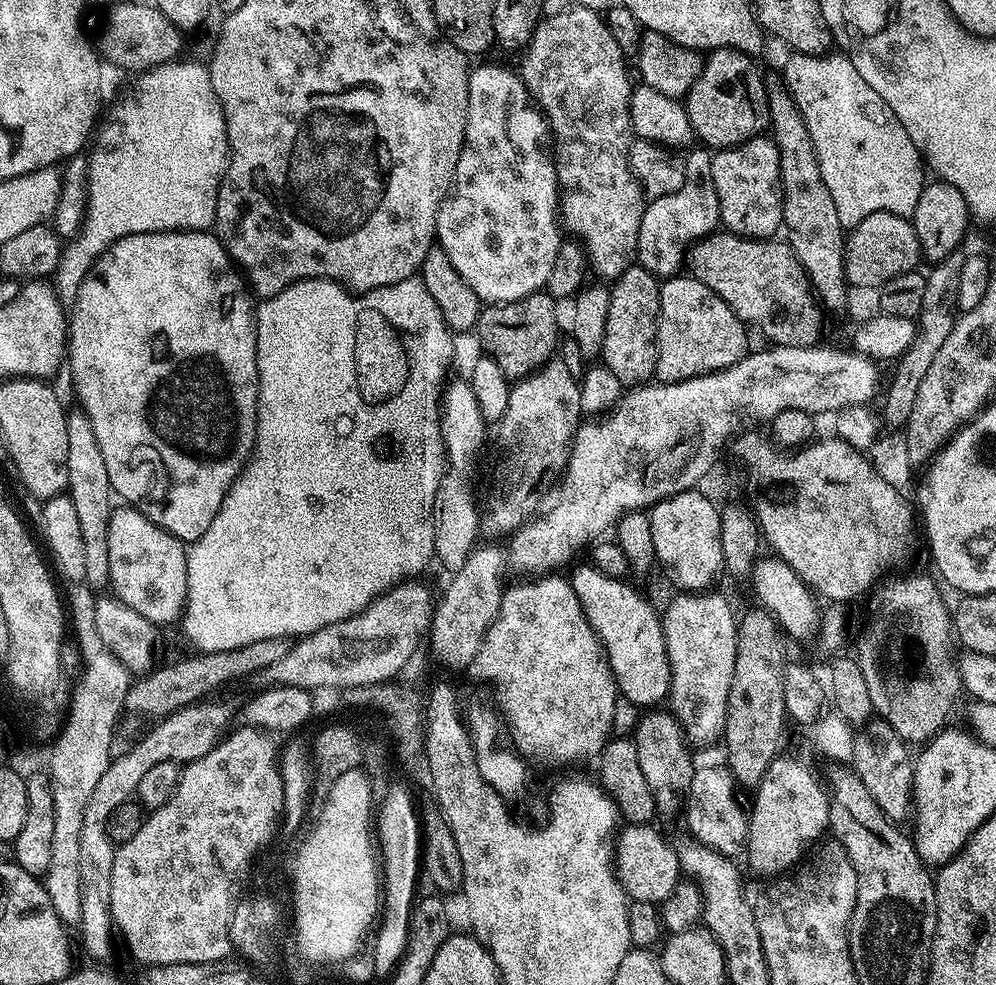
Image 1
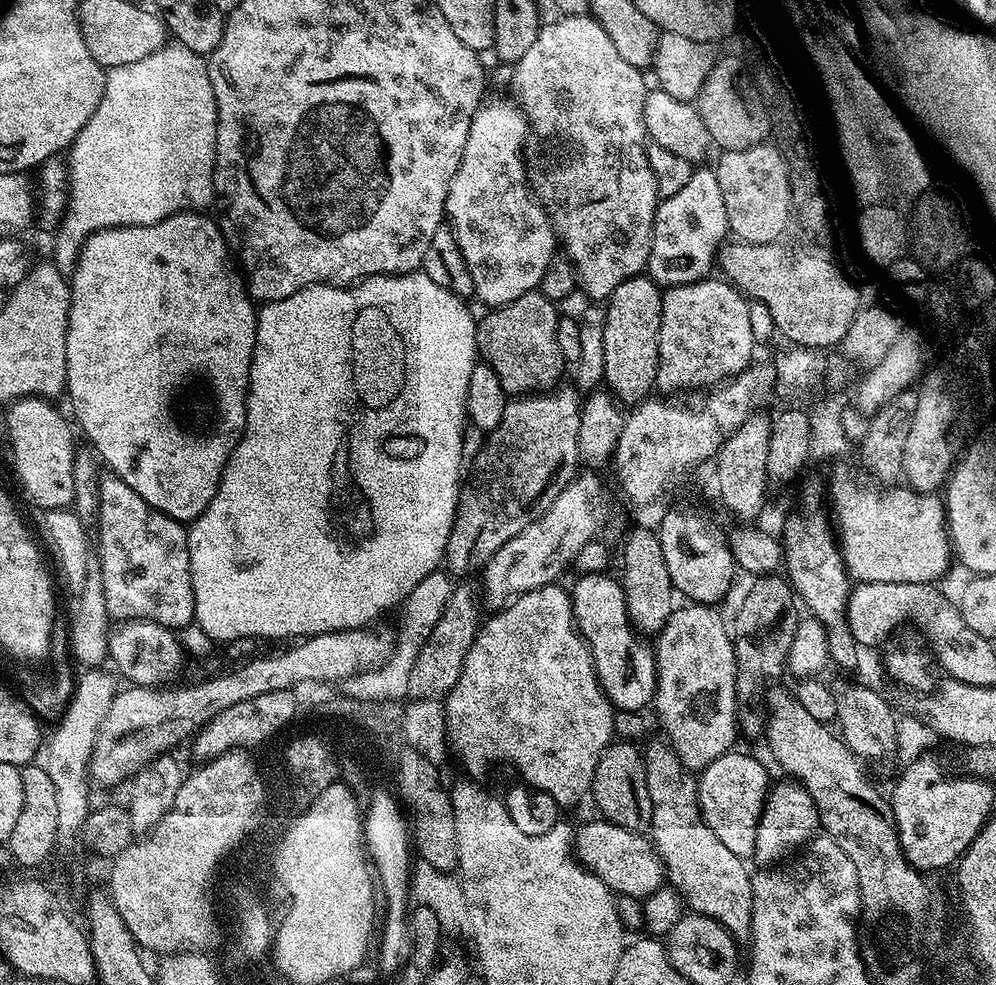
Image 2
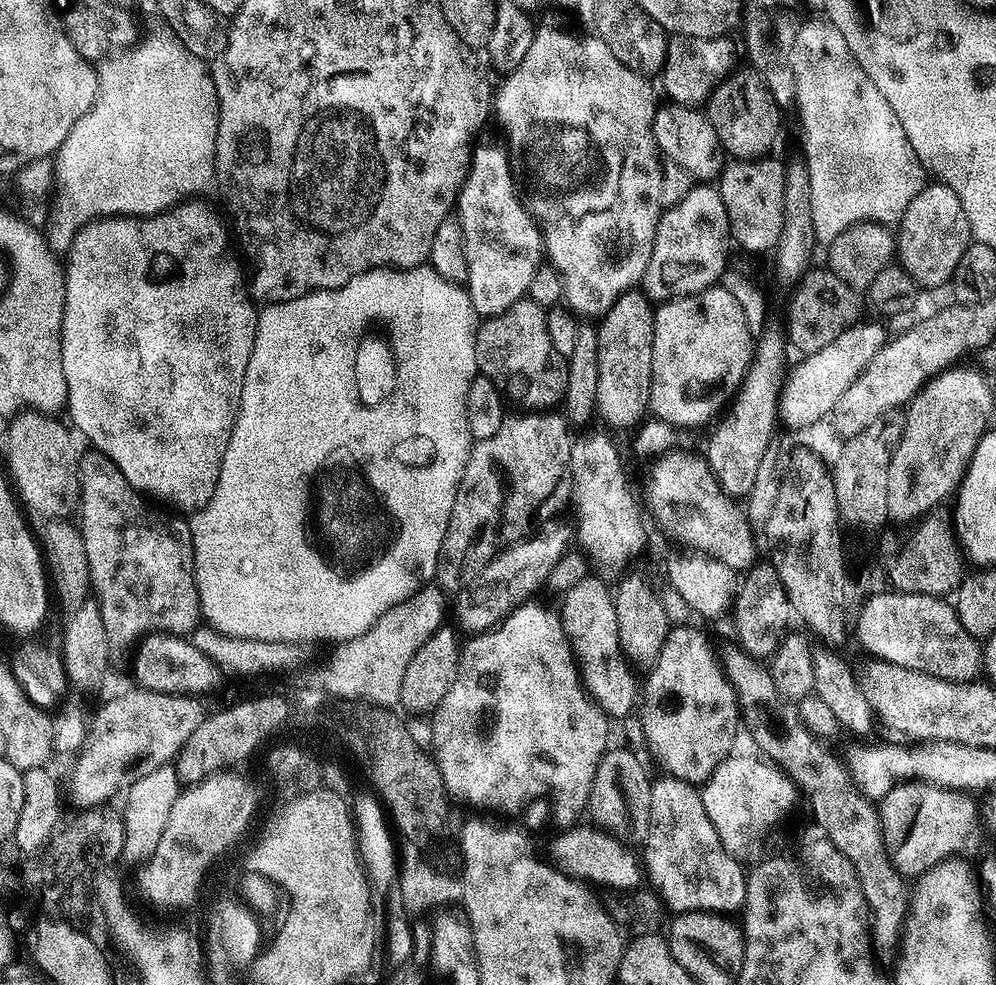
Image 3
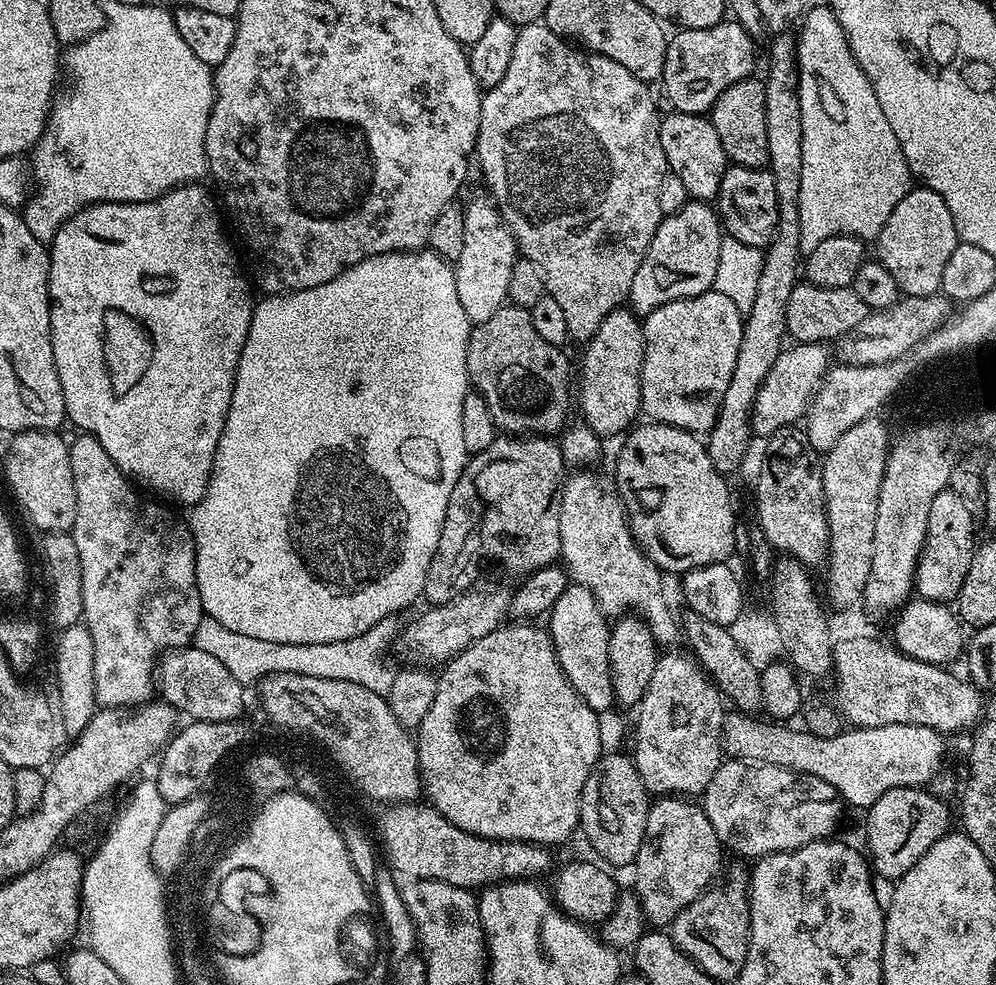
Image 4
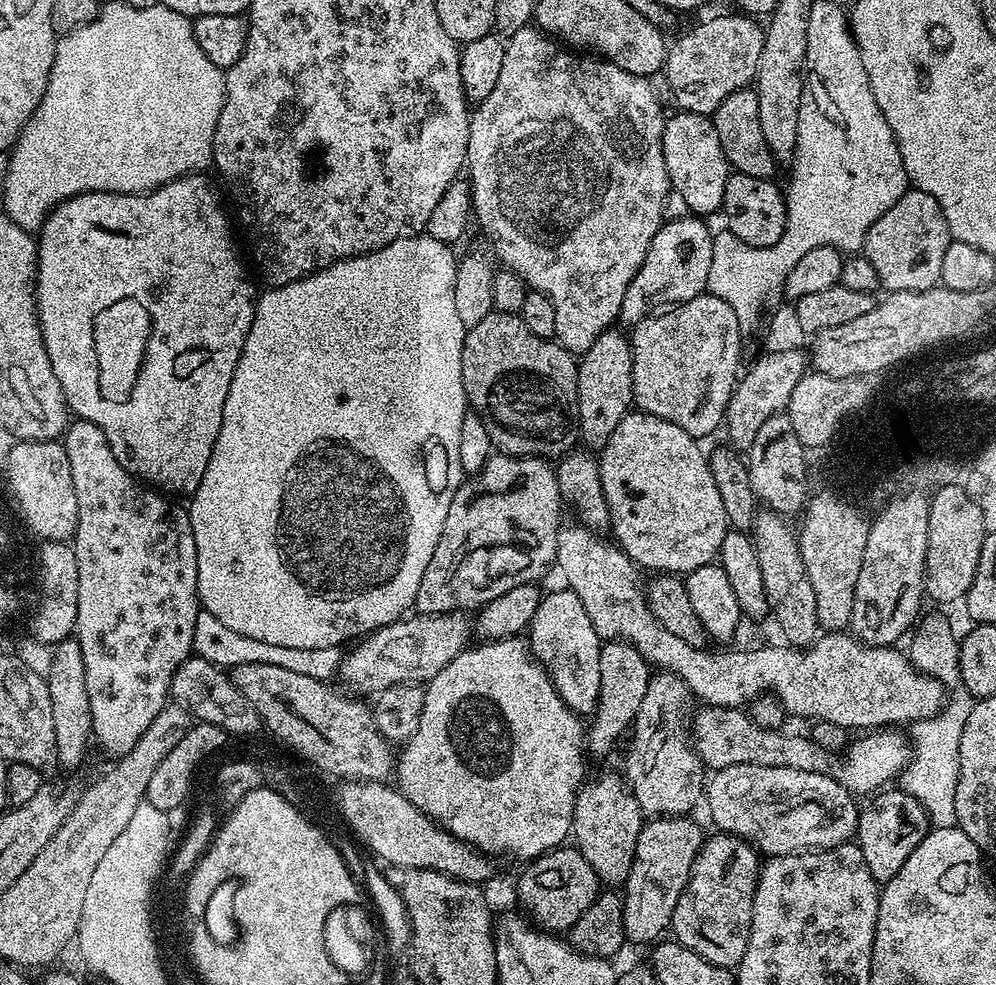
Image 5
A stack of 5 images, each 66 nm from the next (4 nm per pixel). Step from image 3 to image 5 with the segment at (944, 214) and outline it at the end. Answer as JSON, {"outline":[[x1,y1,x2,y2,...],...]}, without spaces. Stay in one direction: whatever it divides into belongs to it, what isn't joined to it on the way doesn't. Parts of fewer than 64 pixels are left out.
{"outline":[[909,190,886,210,886,214,882,214,882,218,878,218,878,222,874,222,874,226,870,226,862,254,874,262,880,285,888,292,926,290,940,284,942,257,949,242,948,223,942,214,942,206,938,206,930,194]]}

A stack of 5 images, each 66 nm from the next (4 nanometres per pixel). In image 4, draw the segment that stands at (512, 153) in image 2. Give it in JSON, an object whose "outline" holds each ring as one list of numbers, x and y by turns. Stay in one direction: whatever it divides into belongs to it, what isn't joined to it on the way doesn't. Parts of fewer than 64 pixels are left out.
{"outline":[[483,199,472,200,464,208,466,230,462,238,461,256,454,261,458,302,462,302,462,310,466,310,473,325,486,322,486,318,491,318,496,311,505,307,510,290,510,274,514,274,518,259,512,231,504,225,500,211,491,199]]}

